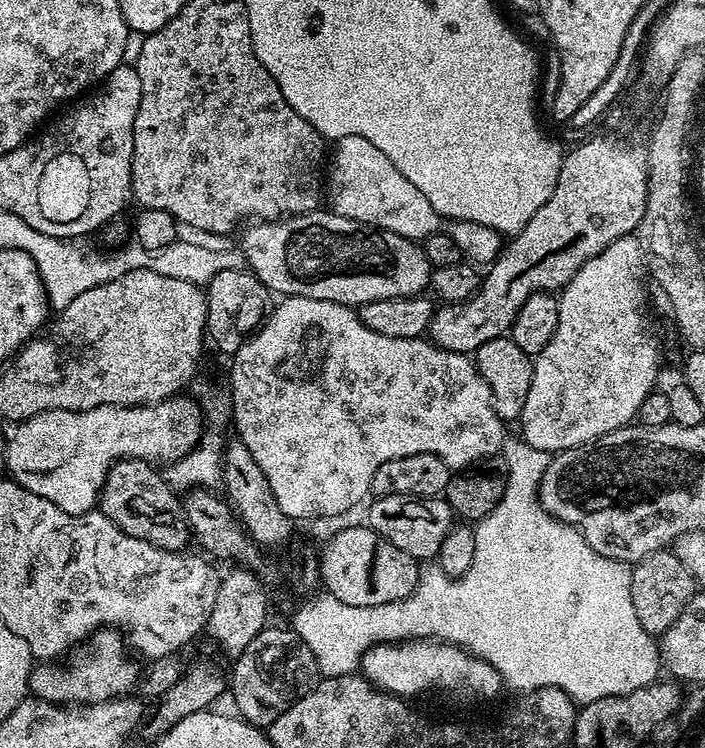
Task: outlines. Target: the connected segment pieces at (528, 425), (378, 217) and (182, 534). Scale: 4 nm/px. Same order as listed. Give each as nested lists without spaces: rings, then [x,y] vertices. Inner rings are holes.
[[[635,235],[623,236],[610,242],[606,250],[602,250],[597,256],[590,258],[590,262],[582,265],[578,274],[574,274],[574,278],[570,278],[568,285],[559,293],[560,305],[556,308],[556,325],[552,328],[552,337],[545,344],[543,341],[542,347],[534,356],[530,394],[526,394],[526,406],[522,406],[522,414],[518,421],[519,435],[527,444],[534,446],[534,450],[542,450],[549,454],[565,452],[571,448],[589,444],[602,434],[610,434],[614,430],[631,425],[639,417],[642,402],[646,399],[646,394],[650,394],[657,387],[656,375],[660,372],[660,352],[656,349],[656,340],[652,337],[652,324],[648,321],[649,281],[646,279],[648,275],[644,248],[640,245],[639,239]]]
[[[347,136],[335,141],[333,148],[336,149],[333,152],[331,149],[330,163],[326,168],[326,200],[327,203],[328,200],[332,203],[329,204],[331,211],[337,212],[342,218],[350,218],[365,228],[393,232],[417,242],[441,231],[442,217],[434,210],[434,206],[430,206],[426,194],[422,194],[422,190],[418,190],[418,186],[414,186],[414,182],[410,182],[410,178],[406,178],[406,174],[402,174],[402,170],[398,170],[394,162],[390,162],[390,158],[386,158],[386,154],[382,154],[382,150],[374,146],[374,142],[366,142],[366,138],[361,136]]]
[[[117,460],[113,463],[104,479],[98,508],[106,518],[110,518],[110,522],[114,522],[114,526],[134,538],[142,538],[142,542],[150,542],[150,546],[158,546],[164,552],[183,552],[189,547],[190,529],[181,497],[165,482],[163,475],[144,460]]]

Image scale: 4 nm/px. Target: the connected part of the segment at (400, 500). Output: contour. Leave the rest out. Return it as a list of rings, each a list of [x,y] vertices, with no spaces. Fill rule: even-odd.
[[[377,496],[368,508],[367,527],[372,528],[386,542],[398,546],[418,562],[435,561],[442,546],[442,538],[452,528],[454,513],[443,498],[434,496]]]

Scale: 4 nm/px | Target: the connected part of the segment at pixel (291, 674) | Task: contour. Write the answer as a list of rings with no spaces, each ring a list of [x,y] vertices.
[[[272,627],[263,628],[254,642],[231,661],[232,672],[230,668],[230,696],[232,692],[239,719],[261,730],[268,729],[279,716],[290,710],[290,706],[294,706],[294,702],[310,694],[322,679],[318,662],[314,662],[314,654],[310,654],[310,646],[302,642],[299,634],[291,627]]]

